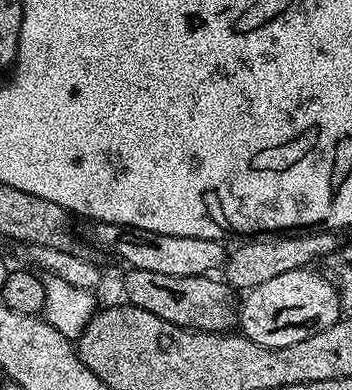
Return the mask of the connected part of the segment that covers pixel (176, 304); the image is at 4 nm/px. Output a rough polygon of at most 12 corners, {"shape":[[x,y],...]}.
{"shape":[[127,269],[125,299],[179,328],[229,331],[227,281]]}

